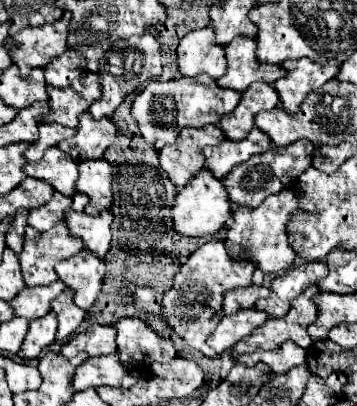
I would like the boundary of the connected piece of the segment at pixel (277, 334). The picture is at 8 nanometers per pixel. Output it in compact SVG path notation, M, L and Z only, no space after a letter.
M312 285L312 289L306 289L294 303L288 315L268 319L262 327L254 329L248 337L244 337L234 349L232 355L244 355L252 353L256 347L260 349L278 349L284 341L294 341L300 347L308 349L312 345L312 339L308 337L308 325L316 321L316 303L314 297L320 295L318 285Z

